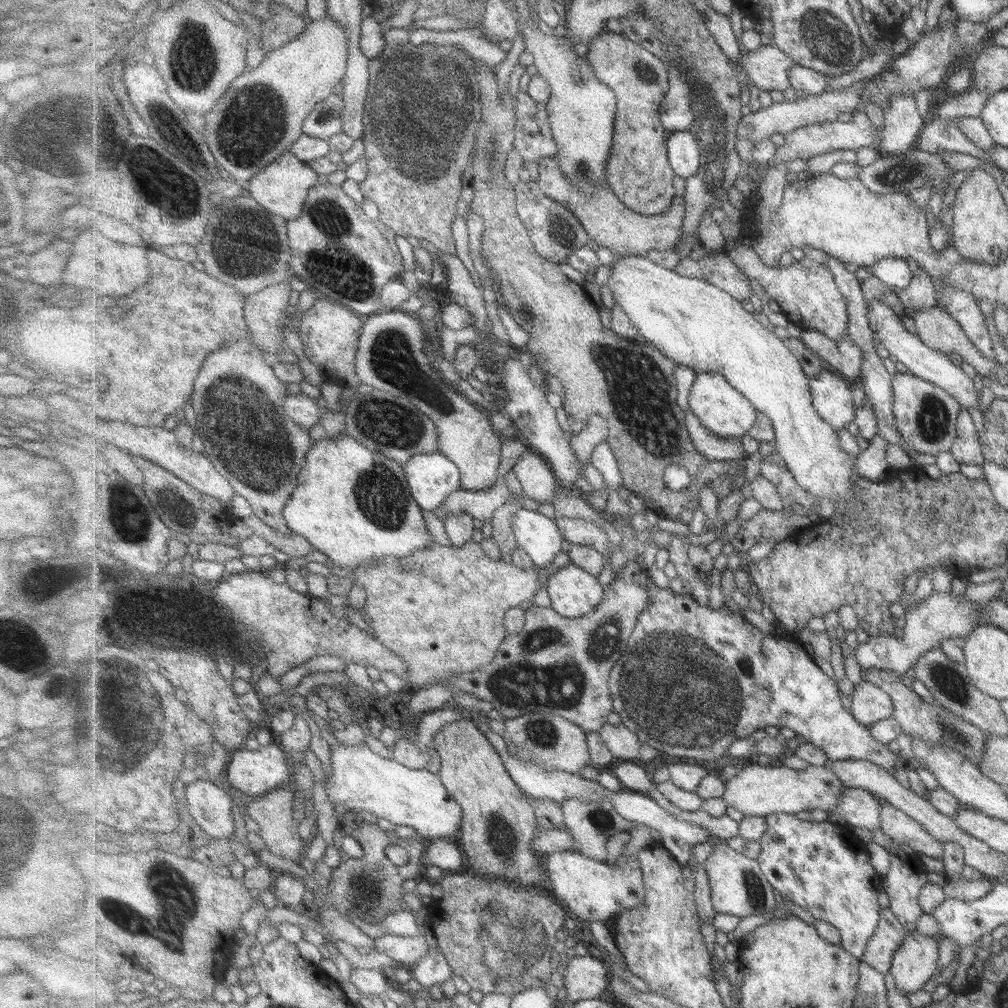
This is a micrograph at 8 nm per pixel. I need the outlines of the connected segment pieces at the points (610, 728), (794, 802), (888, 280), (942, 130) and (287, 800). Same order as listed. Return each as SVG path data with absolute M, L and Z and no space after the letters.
M622 722L620 725L607 723L598 733L613 757L624 761L631 761L634 758L639 759L639 748L641 748L643 742L638 734L635 734Z
M754 762L726 781L723 797L727 806L738 810L745 817L767 817L775 813L795 814L801 810L811 811L819 808L823 811L834 810L842 800L846 788L835 772L829 772L823 766L808 765L802 771L795 771L783 765L771 768Z
M884 258L872 266L873 275L881 280L889 289L901 292L907 289L914 278L909 264L902 258Z
M933 118L922 129L919 141L917 141L917 149L933 155L943 150L969 154L981 159L981 161L985 161L985 163L993 167L993 162L991 162L989 155L981 150L981 148L977 148L963 134L961 127L958 125L958 119Z
M293 781L278 789L255 798L247 804L246 812L249 818L259 826L259 834L266 842L266 848L283 858L301 862L305 852L303 840L299 836L298 822L295 822L295 784Z

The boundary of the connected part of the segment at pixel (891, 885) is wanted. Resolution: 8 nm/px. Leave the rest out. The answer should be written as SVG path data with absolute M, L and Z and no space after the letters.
M897 843L886 849L891 854L891 868L883 884L890 898L889 908L911 932L916 930L919 919L926 913L920 904L920 893L930 883L931 874L925 871L917 851L902 851Z

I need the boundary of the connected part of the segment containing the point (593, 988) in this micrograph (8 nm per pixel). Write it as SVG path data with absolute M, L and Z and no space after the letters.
M590 954L565 959L563 985L571 1005L589 999L599 999L610 986L610 967L607 959L597 960Z

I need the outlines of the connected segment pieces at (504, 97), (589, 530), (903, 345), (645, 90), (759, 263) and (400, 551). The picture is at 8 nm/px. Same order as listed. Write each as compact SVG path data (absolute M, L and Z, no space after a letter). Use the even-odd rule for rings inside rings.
M477 60L477 71L478 71L478 81L480 84L481 90L481 99L482 99L482 120L481 125L479 126L479 130L477 130L477 140L475 140L474 152L473 154L473 168L474 171L472 172L472 181L471 187L474 190L474 200L470 204L470 211L475 213L475 215L479 215L481 219L483 219L484 224L484 231L482 233L482 249L481 251L484 252L484 256L488 258L488 264L490 264L490 268L495 270L497 273L497 277L499 277L499 294L504 299L506 306L508 307L509 314L512 318L516 321L516 323L528 334L528 342L523 348L524 350L530 352L532 355L531 358L534 362L537 363L537 366L540 366L545 372L554 376L558 382L564 388L564 400L562 401L562 407L564 408L569 428L571 429L570 435L577 434L579 432L583 432L587 426L590 425L591 417L595 415L601 415L609 426L609 436L606 440L613 449L613 452L616 454L616 459L618 460L622 475L623 475L623 490L625 493L634 493L639 498L644 500L644 504L647 508L651 508L656 510L657 514L669 518L674 521L679 520L679 516L681 516L681 512L683 510L690 510L692 512L696 511L699 506L699 490L701 488L709 487L715 493L719 499L722 499L724 496L729 496L731 491L733 490L734 480L735 477L738 477L738 474L745 468L745 461L744 460L729 460L729 461L712 461L708 459L706 456L703 456L695 447L694 443L691 442L691 437L689 435L687 426L686 426L686 412L683 412L681 406L678 403L678 382L675 376L676 368L680 367L678 362L667 358L666 355L662 353L659 349L656 349L651 343L645 343L644 340L640 338L636 339L627 339L622 338L619 336L612 328L606 328L603 326L603 322L601 322L601 316L599 315L600 305L593 302L591 298L588 296L588 292L585 290L583 286L579 286L579 284L575 284L573 280L569 280L565 274L563 274L563 270L561 270L561 266L559 264L548 261L544 259L542 255L540 255L534 247L534 241L530 237L529 231L525 224L522 222L520 207L519 207L519 200L518 200L518 192L517 187L511 184L509 180L507 180L507 176L505 176L505 166L507 166L507 156L509 156L509 152L514 148L514 142L516 138L516 125L518 124L518 111L516 110L516 99L511 96L511 90L509 90L509 85L507 84L505 87L499 86L497 84L497 76L495 75L496 70L493 70L492 67L487 66L487 64L483 63L483 60ZM672 464L680 464L689 470L692 476L691 486L686 488L685 490L677 491L671 490L665 486L664 481L664 472L667 466L671 466Z
M555 515L556 523L562 531L566 545L578 544L595 548L605 556L610 556L609 536L597 523L580 518L568 518Z
M883 301L869 303L867 316L870 327L876 332L877 342L883 344L886 350L907 368L909 373L926 379L927 382L934 383L935 386L942 387L943 390L947 391L947 394L954 395L965 409L973 408L982 411L979 406L980 392L977 393L975 386L973 386L973 379L969 378L959 365L955 365L951 361L949 354L927 346L919 338L919 335L907 330L902 318Z
M603 29L602 33L590 42L587 60L591 63L598 78L610 86L618 95L618 109L613 132L614 146L611 147L611 159L607 163L607 180L611 191L633 211L651 217L667 213L674 205L677 194L674 179L677 177L670 166L667 140L670 132L662 123L661 109L663 99L670 89L670 71L663 59L646 47L629 39L623 34L615 34Z
M726 240L728 255L735 261L749 279L754 279L768 294L772 302L777 302L786 316L790 329L794 332L817 330L829 338L841 340L848 336L850 315L847 299L839 291L833 272L824 264L819 264L805 256L786 267L771 267L758 255L758 252L742 241Z
M351 435L314 442L300 470L297 488L284 510L291 532L303 536L314 550L323 553L334 566L353 571L358 566L376 564L389 556L405 558L432 545L423 518L423 509L410 491L403 464L375 452Z

